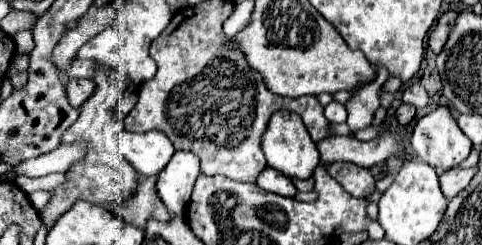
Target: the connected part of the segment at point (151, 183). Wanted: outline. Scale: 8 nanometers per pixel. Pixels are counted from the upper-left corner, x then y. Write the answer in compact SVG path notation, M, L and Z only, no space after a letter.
M141 176L133 196L129 196L129 200L123 200L119 206L115 206L117 212L125 218L125 222L145 228L145 222L149 216L157 220L169 220L169 210L157 196L155 182L157 182L157 176L149 176L149 178Z

